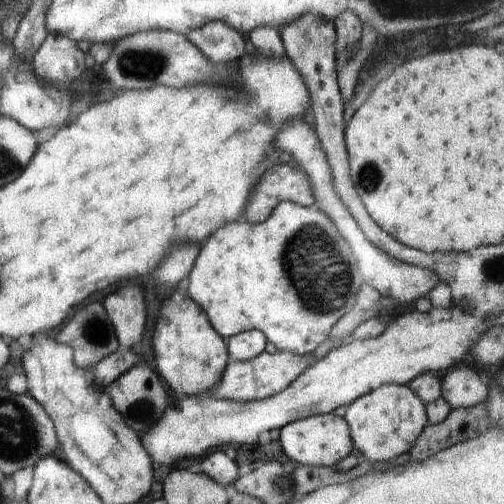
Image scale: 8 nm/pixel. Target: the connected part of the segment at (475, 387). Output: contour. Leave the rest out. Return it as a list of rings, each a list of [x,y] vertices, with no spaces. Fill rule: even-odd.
[[[460,362],[446,376],[441,377],[442,398],[451,409],[468,409],[487,400],[487,385],[480,380],[472,363]]]

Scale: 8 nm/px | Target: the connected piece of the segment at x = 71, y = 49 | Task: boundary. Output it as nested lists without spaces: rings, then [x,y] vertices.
[[[48,33],[30,60],[38,77],[57,85],[78,82],[85,70],[85,53],[65,35]]]

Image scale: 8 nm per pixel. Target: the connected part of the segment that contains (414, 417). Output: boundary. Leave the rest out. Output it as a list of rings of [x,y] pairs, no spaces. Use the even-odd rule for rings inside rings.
[[[387,383],[354,400],[343,417],[348,424],[352,443],[368,460],[384,462],[410,452],[430,423],[425,404],[408,385]]]

